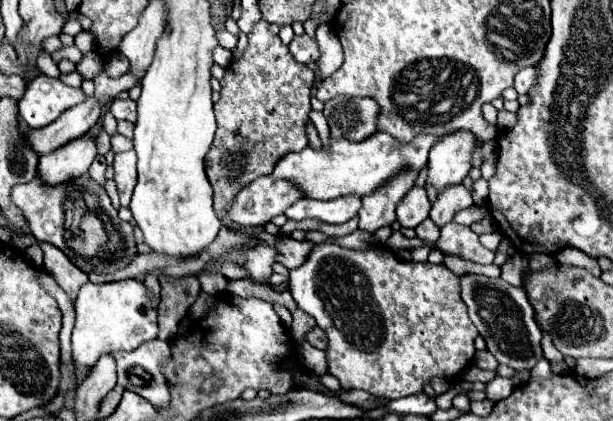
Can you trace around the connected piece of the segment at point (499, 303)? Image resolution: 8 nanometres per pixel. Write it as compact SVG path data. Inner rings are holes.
M467 273L467 275L461 275L461 299L463 303L467 305L469 309L469 317L471 321L475 323L479 335L485 339L487 343L487 351L493 353L493 357L501 363L501 365L507 365L515 371L531 371L539 359L543 357L543 351L541 351L541 329L539 325L535 323L535 317L533 317L533 307L529 305L527 301L527 293L523 287L513 287L509 285L507 281L503 281L501 277L497 279L491 279L491 277L485 277L485 275L475 275L475 273Z

